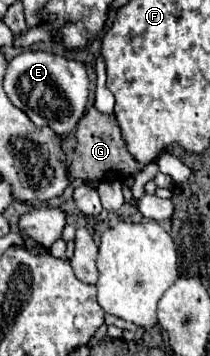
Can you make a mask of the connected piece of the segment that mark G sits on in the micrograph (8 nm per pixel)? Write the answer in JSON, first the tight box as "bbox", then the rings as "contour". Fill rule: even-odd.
{"bbox":[69,107,141,181],"contour":[[[95,107],[87,109],[85,117],[77,125],[77,147],[73,151],[69,173],[83,181],[115,181],[129,177],[137,169],[141,169],[141,165],[125,149],[117,119],[113,115],[103,115]]]}

